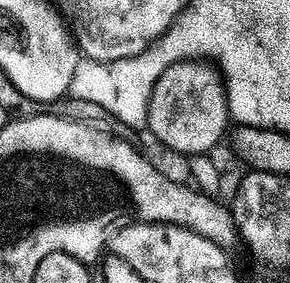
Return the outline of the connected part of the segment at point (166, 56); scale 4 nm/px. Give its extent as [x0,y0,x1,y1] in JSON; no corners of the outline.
[70,38,178,127]

